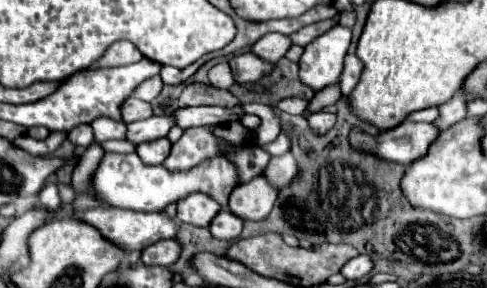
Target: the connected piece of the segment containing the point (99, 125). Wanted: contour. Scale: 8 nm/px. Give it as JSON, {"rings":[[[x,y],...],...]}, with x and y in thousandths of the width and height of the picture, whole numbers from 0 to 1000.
{"rings":[[[205,406],[189,427],[189,448],[193,448],[193,483],[197,490],[218,490],[218,483],[255,483],[259,469],[259,434],[255,427],[242,427],[234,413],[218,413],[218,406]]]}

